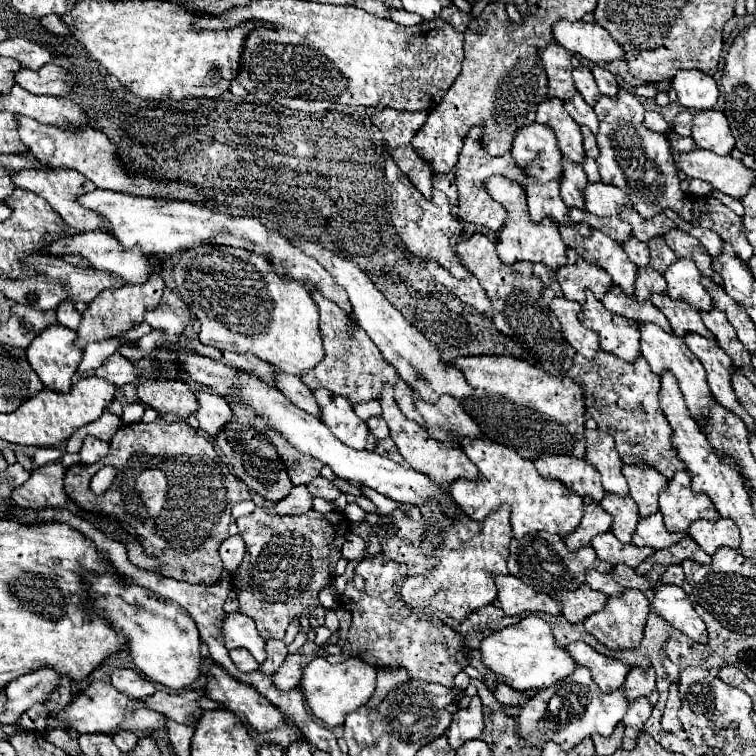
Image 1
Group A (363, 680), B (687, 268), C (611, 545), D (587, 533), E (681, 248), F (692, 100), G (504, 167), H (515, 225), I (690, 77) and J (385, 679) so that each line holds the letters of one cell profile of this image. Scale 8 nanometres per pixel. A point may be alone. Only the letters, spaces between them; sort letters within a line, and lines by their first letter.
A
B
C
D
E
F I
G
H
J

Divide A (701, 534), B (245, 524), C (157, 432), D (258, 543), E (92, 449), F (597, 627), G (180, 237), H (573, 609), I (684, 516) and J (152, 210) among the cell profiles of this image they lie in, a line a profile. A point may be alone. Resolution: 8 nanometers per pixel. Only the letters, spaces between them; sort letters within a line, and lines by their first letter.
A
B D
C
E
F
G J
H
I

